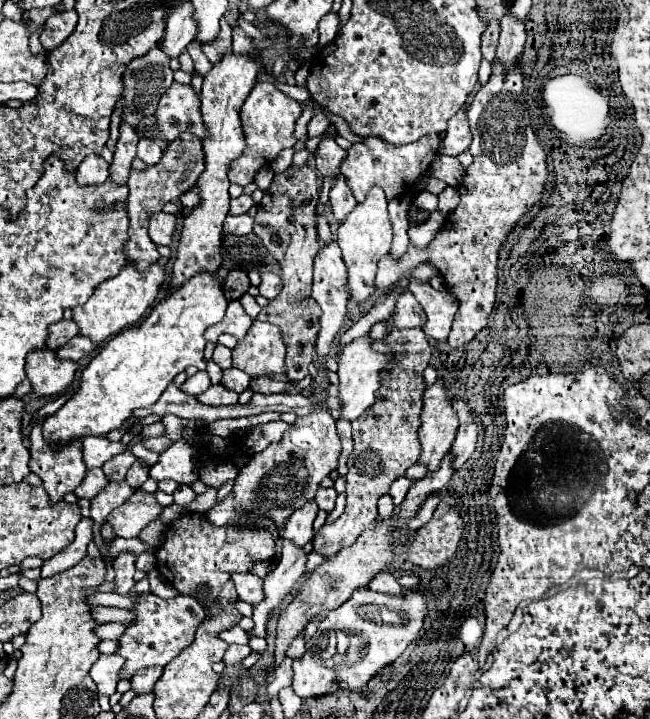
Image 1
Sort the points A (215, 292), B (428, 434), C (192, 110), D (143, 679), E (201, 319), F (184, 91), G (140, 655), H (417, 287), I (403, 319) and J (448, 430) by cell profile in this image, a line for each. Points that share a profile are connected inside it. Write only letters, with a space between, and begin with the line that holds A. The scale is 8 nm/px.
A E
B J
C F
D
G
H
I

